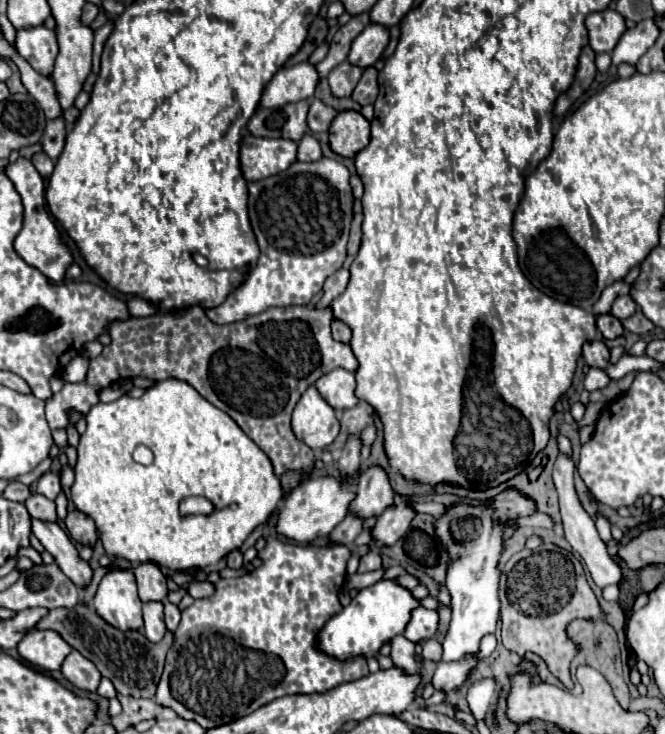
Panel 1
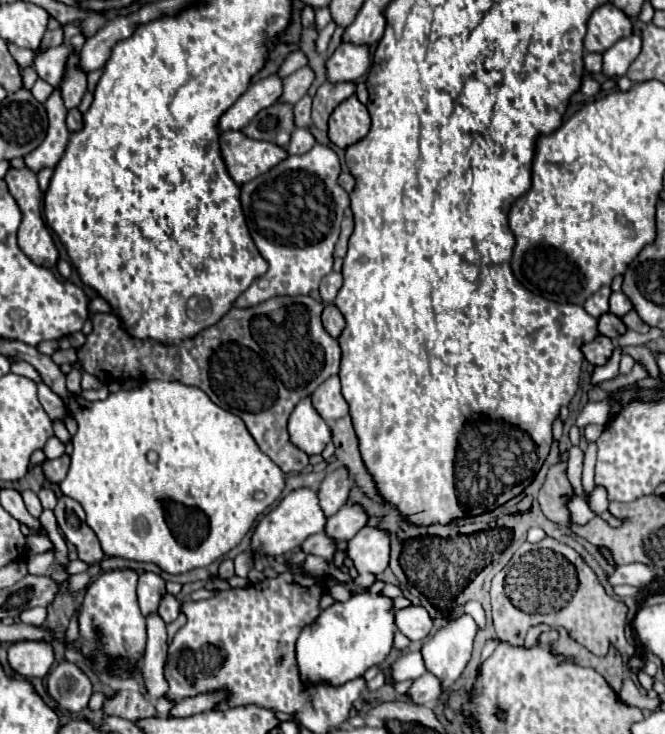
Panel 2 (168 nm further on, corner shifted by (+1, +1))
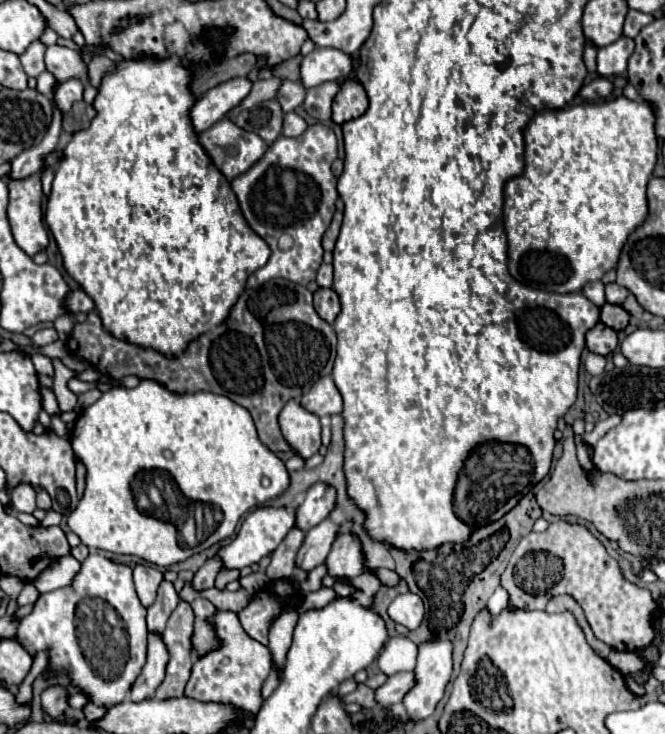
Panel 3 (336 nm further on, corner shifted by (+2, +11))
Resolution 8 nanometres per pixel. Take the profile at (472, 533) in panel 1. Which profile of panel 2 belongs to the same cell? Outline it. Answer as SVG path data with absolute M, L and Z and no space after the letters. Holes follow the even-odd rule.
M461 614L449 620L431 640L423 644L423 660L431 674L441 678L443 688L449 688L465 670L473 638L477 634L477 622L469 614Z

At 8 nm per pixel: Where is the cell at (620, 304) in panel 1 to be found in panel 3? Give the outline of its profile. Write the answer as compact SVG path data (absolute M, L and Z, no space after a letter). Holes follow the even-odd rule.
M606 284L606 300L610 304L622 304L628 296L628 290L618 284Z

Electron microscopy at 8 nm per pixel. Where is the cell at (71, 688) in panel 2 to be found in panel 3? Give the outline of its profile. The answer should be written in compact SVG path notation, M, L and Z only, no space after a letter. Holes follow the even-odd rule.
M50 686L50 688L46 688L44 692L42 692L42 710L50 716L50 718L60 718L62 714L64 714L64 710L66 710L66 698L68 698L68 694L66 694L66 690L64 688L60 688L60 686Z

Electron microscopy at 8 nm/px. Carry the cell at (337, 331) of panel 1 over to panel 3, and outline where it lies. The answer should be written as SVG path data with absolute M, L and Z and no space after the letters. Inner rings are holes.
M318 288L314 292L314 308L318 316L322 316L328 324L332 324L334 318L340 314L338 294L332 288Z

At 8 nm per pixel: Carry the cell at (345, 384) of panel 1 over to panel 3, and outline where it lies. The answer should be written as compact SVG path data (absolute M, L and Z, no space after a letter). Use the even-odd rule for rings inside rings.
M330 376L320 378L310 392L300 398L300 404L316 416L332 416L342 412L342 396Z

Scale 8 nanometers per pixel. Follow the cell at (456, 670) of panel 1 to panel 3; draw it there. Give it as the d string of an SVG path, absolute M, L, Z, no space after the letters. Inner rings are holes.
M398 672L388 676L388 680L376 688L376 702L378 706L386 708L392 704L400 704L404 694L414 686L414 672Z

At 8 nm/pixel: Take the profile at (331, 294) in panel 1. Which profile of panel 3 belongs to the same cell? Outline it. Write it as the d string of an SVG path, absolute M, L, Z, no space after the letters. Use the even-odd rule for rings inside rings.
M322 264L322 266L318 268L318 278L316 278L318 286L330 288L330 286L332 286L332 278L334 278L332 272L334 272L334 270L332 270L332 264Z

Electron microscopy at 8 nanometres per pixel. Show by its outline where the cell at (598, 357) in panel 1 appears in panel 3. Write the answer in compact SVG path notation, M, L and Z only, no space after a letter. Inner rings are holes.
M598 322L594 328L590 328L586 332L586 346L590 352L600 354L600 356L608 356L616 350L618 346L618 334L616 330L608 328L606 324Z

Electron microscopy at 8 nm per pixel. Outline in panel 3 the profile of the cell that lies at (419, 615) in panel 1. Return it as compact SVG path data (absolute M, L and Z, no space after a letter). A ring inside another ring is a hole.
M406 592L398 594L388 606L388 614L396 624L406 626L408 630L416 630L424 618L424 604L418 594Z

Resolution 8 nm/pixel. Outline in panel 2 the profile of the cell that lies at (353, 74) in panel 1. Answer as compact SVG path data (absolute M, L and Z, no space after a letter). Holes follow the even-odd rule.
M325 82L319 86L313 98L313 124L319 130L327 130L327 120L331 112L349 96L355 94L353 82Z

